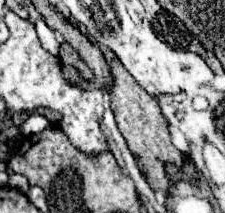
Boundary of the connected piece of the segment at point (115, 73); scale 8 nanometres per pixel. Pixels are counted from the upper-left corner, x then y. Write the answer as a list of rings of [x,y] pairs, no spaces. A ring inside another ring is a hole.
[[[101,45],[101,51],[105,55],[105,61],[107,61],[107,65],[111,69],[111,77],[113,77],[109,83],[109,95],[111,95],[111,109],[115,113],[117,127],[119,127],[121,135],[125,137],[131,153],[137,157],[137,165],[141,169],[141,173],[147,177],[147,183],[155,191],[167,193],[169,175],[165,173],[165,165],[173,163],[173,165],[181,167],[183,155],[171,143],[171,135],[167,131],[167,125],[165,125],[165,119],[163,119],[163,113],[159,109],[157,101],[145,89],[141,89],[141,85],[131,77],[131,74],[121,65],[117,55],[109,47]]]

